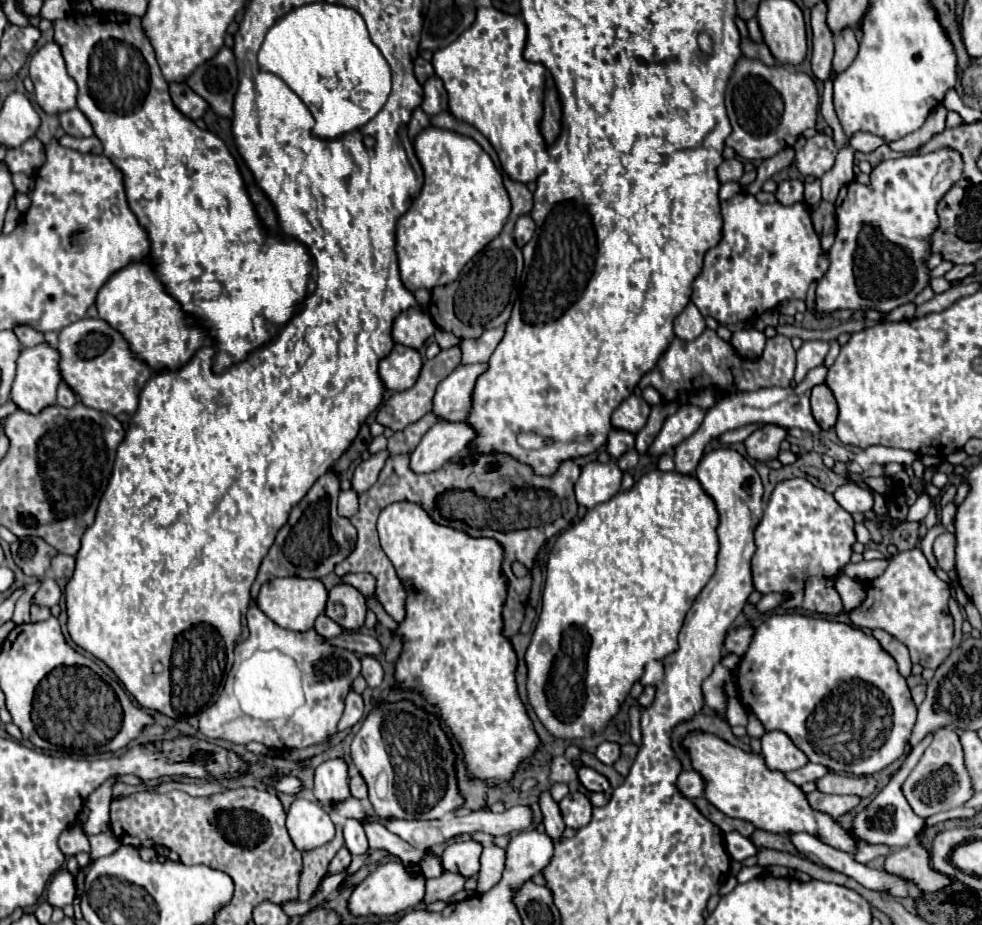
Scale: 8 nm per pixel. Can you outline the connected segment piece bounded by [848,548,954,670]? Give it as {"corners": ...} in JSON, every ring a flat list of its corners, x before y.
{"corners":[[914,548,910,552,898,552,898,554,890,556,888,568,884,570,884,574,878,580,872,580,872,586,867,590,865,599,868,600,864,600,864,606,858,606,848,612,852,626,868,628,868,630,874,630,874,628,886,630,890,636,900,640,910,650,912,664,920,664,922,668,936,670,946,660,946,656,950,654,950,650,954,646,954,620,948,612,950,586,934,574,934,570,930,568,930,564,920,548]]}

